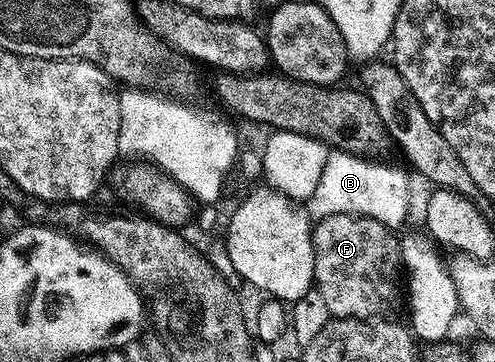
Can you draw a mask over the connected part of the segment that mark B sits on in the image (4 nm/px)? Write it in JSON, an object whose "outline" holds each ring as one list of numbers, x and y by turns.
{"outline":[[335,149,328,154,317,189,313,189,305,201,306,214,315,221,330,215,364,215,386,227,399,229,411,207,411,183,406,173,383,163,370,163,349,152,347,149]]}

